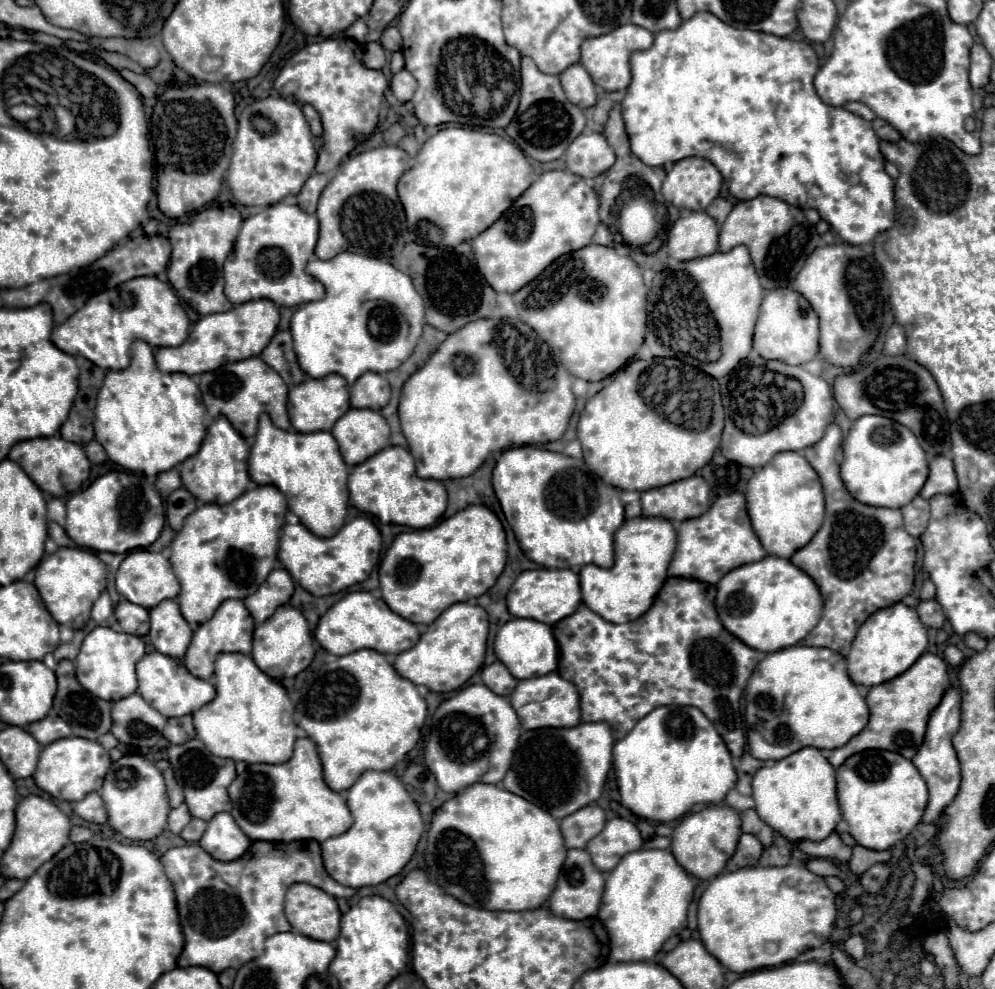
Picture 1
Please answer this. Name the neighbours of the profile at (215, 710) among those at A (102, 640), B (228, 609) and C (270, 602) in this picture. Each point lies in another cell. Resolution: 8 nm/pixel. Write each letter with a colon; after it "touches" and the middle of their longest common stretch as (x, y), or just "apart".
A: apart
B: touches (226, 652)
C: apart

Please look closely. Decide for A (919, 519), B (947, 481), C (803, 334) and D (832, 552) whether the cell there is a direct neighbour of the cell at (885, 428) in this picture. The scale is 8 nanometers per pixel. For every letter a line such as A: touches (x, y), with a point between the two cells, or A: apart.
A: touches (908, 501)
B: touches (924, 483)
C: apart
D: touches (855, 496)

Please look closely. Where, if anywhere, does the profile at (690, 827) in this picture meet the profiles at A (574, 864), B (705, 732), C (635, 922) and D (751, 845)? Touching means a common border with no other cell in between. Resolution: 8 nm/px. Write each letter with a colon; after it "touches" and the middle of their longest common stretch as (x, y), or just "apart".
A: apart
B: touches (696, 807)
C: touches (681, 866)
D: touches (733, 852)

